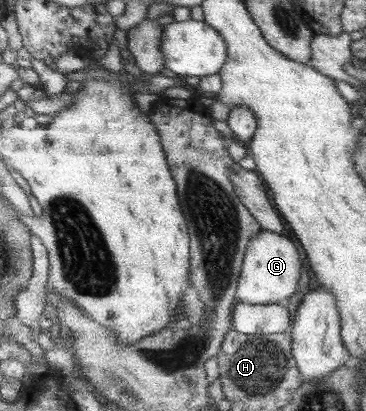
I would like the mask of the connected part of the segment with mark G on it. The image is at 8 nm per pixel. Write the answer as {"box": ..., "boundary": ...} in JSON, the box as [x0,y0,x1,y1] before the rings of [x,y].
{"box":[237,230,302,306],"boundary":[[[262,230],[246,252],[245,262],[239,276],[237,303],[268,306],[285,304],[296,289],[302,274],[302,260],[298,246],[282,234]]]}

